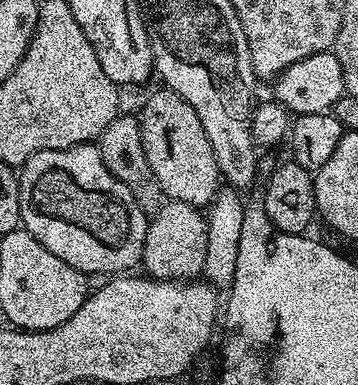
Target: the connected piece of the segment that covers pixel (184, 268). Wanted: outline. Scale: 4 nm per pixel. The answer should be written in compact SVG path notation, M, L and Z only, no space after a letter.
M176 199L164 202L163 208L150 216L147 224L142 270L153 279L198 280L203 275L208 245L207 216L200 208Z

